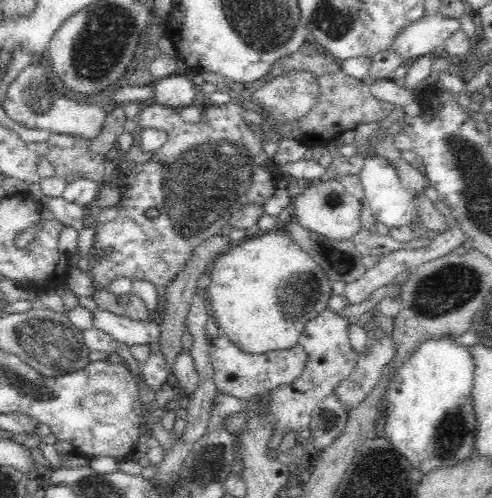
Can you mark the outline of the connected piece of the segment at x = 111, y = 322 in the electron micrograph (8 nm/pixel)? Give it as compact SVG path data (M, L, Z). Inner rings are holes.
M96 308L92 312L92 326L108 333L120 344L128 347L135 344L159 342L161 325L155 320L132 320L110 312L107 308Z

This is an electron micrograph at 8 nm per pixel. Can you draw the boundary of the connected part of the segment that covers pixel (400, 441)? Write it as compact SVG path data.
M436 336L422 340L390 378L384 437L414 468L424 473L442 465L453 466L474 450L474 375L469 347L456 343L455 337Z

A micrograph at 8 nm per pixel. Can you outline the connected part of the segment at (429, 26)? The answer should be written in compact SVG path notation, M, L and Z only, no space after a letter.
M439 12L424 15L403 28L391 44L391 50L406 60L416 60L424 54L444 51L447 40L461 29L461 18L450 18Z

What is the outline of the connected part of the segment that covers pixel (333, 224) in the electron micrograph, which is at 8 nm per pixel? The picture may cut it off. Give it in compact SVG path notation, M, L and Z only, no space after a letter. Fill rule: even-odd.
M328 178L327 181L317 180L303 184L302 193L293 199L290 211L304 228L310 228L334 240L348 240L362 224L360 208L362 208L360 200L348 193L340 182Z

